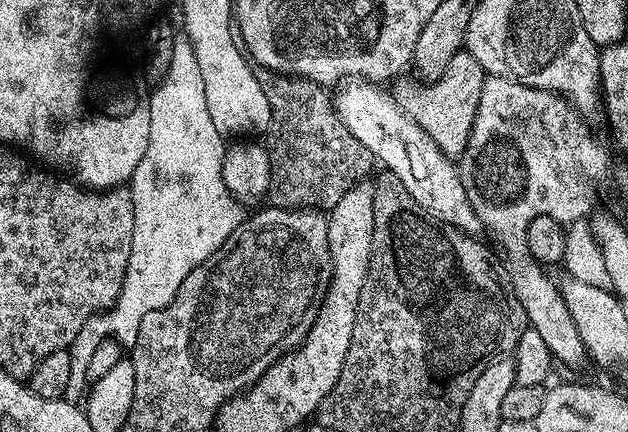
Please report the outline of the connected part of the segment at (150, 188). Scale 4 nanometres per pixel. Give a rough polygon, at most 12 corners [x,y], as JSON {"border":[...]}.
{"border":[[175,37],[128,183],[134,227],[112,309],[69,348],[64,398],[122,330],[134,347],[236,225],[200,64]]}

